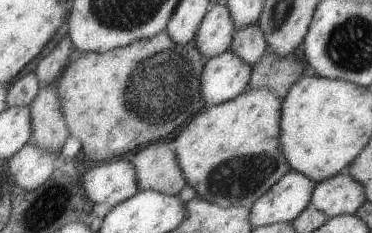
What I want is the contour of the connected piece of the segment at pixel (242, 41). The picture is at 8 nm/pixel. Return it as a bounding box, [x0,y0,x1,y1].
[229,24,269,66]

